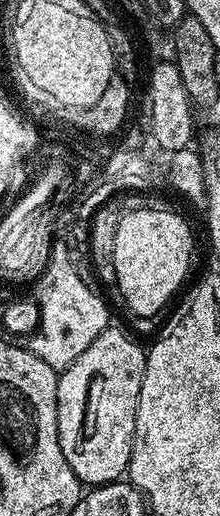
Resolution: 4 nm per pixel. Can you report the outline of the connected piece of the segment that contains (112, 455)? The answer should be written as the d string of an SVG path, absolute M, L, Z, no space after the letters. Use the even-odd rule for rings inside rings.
M109 326L95 338L94 342L71 365L59 373L56 382L56 396L64 400L56 400L56 421L58 422L58 442L62 446L62 454L66 454L66 462L74 470L74 474L84 486L103 486L119 481L128 471L128 463L132 457L132 439L136 430L136 411L138 398L142 394L142 378L144 377L145 349L139 348L120 328ZM98 368L106 368L106 394L110 394L110 406L106 410L106 440L102 442L102 460L100 446L94 444L76 444L80 408L86 394L88 378L98 372Z

